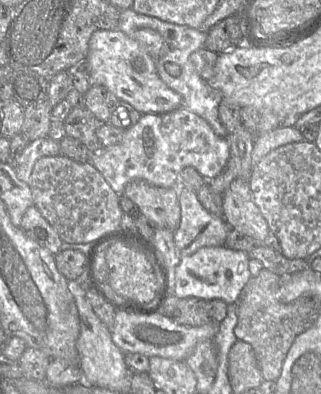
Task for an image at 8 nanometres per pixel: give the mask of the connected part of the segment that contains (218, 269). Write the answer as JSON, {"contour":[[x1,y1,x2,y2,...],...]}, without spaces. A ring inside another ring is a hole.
{"contour":[[225,245,200,248,181,258,178,266,171,270,172,295,178,298,196,297,205,301,220,299,227,305,237,304,244,286,251,278,249,260,248,253,229,249]]}

